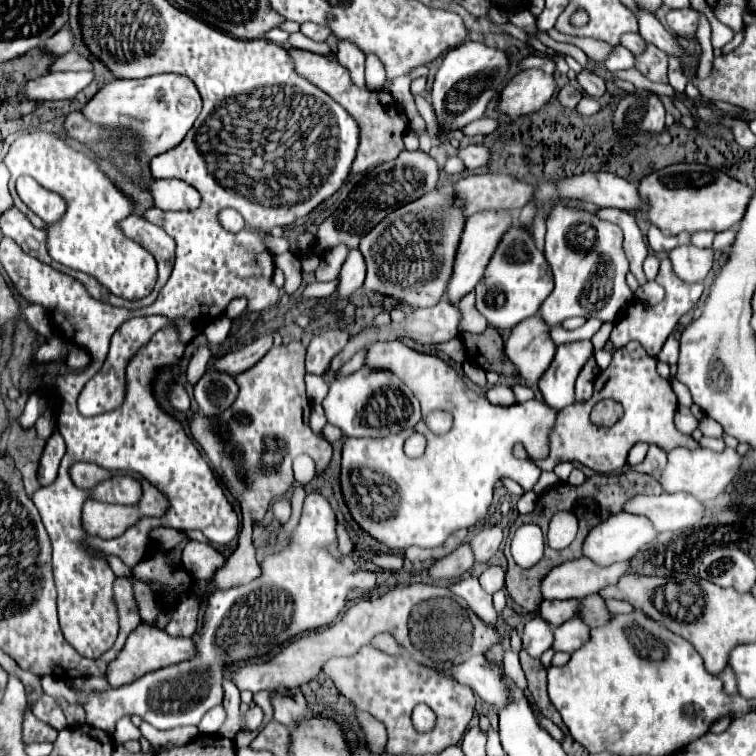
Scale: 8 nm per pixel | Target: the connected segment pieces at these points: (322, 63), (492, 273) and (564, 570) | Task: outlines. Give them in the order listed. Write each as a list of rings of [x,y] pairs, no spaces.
[[[291,48],[289,52],[295,60],[297,74],[307,78],[309,82],[313,82],[323,92],[327,92],[335,102],[341,102],[341,106],[361,126],[361,142],[359,142],[357,158],[352,164],[352,174],[366,173],[371,168],[399,156],[399,152],[405,148],[403,146],[403,134],[395,132],[393,120],[391,120],[389,112],[385,110],[385,106],[379,100],[379,90],[371,90],[369,86],[363,86],[363,88],[353,86],[353,80],[349,78],[349,70],[345,70],[337,60],[333,60],[329,56],[321,56],[321,54],[315,54],[315,52],[309,52],[309,50],[299,50],[299,48]]]
[[[513,226],[495,250],[485,276],[477,284],[475,308],[487,318],[487,322],[497,330],[511,330],[519,322],[537,314],[541,302],[553,290],[553,276],[545,256],[535,248],[533,238],[525,230]]]
[[[579,558],[555,566],[541,582],[541,594],[545,600],[585,598],[601,592],[605,586],[615,584],[629,570],[629,562],[611,566],[595,564],[589,558]]]

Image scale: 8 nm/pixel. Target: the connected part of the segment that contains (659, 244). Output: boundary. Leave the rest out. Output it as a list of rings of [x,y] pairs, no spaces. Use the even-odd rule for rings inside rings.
[[[651,226],[649,232],[647,232],[647,242],[649,242],[651,248],[675,248],[675,246],[691,244],[691,234],[683,232],[683,234],[677,234],[677,236],[667,236],[657,226]]]

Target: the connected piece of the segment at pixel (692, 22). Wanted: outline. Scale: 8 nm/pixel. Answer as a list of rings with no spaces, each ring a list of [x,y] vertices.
[[[693,8],[673,10],[673,12],[667,14],[667,24],[669,24],[679,36],[691,36],[691,38],[695,38],[697,12],[695,12]]]

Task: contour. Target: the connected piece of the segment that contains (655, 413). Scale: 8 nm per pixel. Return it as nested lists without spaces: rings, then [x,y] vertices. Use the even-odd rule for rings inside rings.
[[[629,342],[627,346],[615,350],[609,368],[597,374],[595,378],[595,392],[591,400],[583,404],[571,404],[557,414],[555,426],[549,434],[549,454],[547,458],[535,460],[537,466],[541,470],[553,470],[559,462],[579,462],[599,474],[613,474],[623,470],[623,466],[627,464],[627,452],[635,442],[657,444],[665,452],[677,446],[697,448],[699,444],[691,436],[685,436],[675,428],[673,414],[677,410],[677,398],[675,392],[671,390],[669,380],[657,374],[655,364],[657,360],[645,354],[645,350],[637,342]],[[605,398],[613,398],[621,402],[625,410],[623,418],[611,428],[599,428],[589,422],[591,408]],[[563,442],[565,442],[565,454],[563,454]]]

